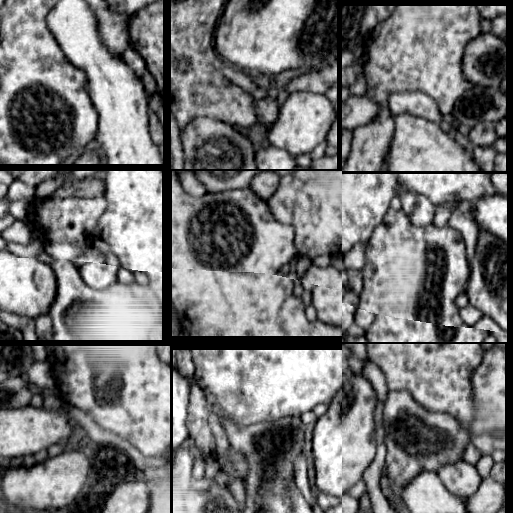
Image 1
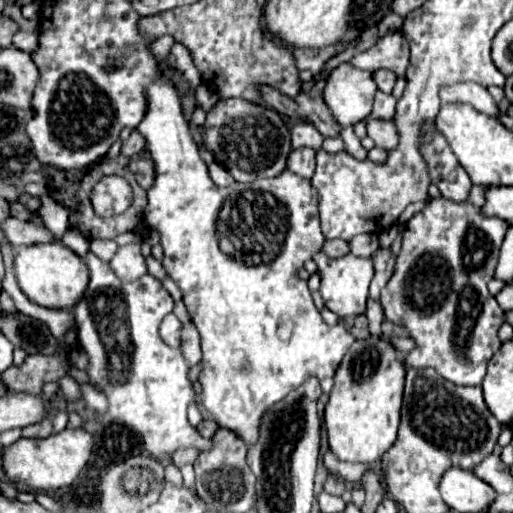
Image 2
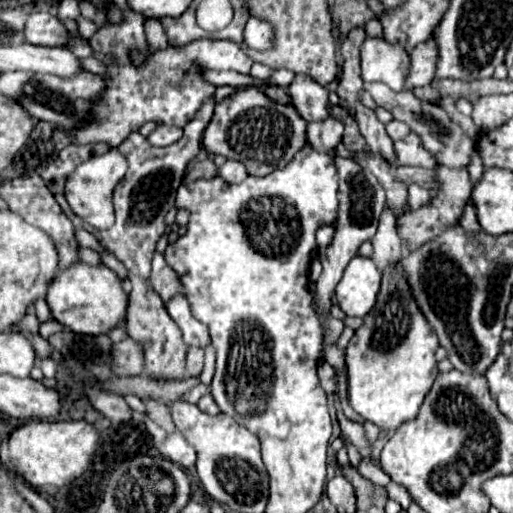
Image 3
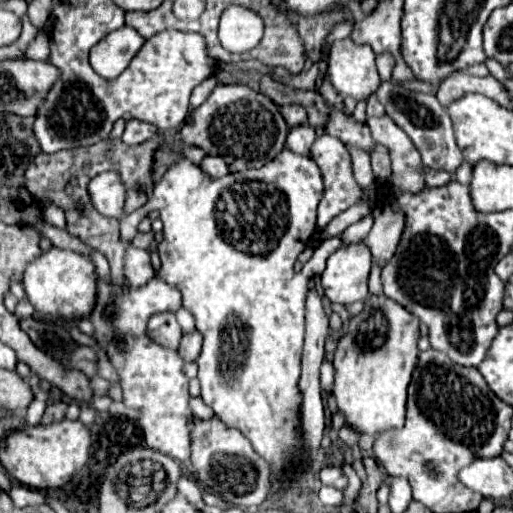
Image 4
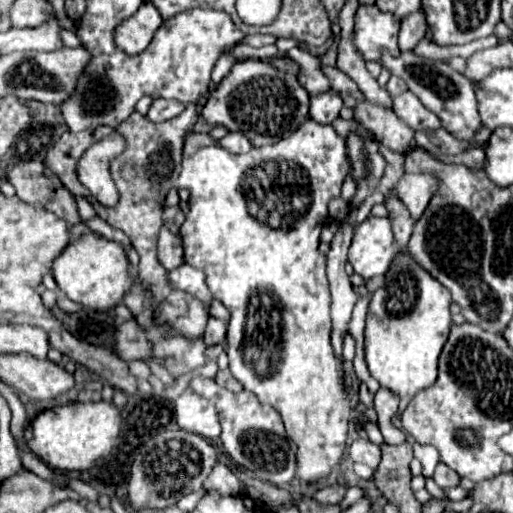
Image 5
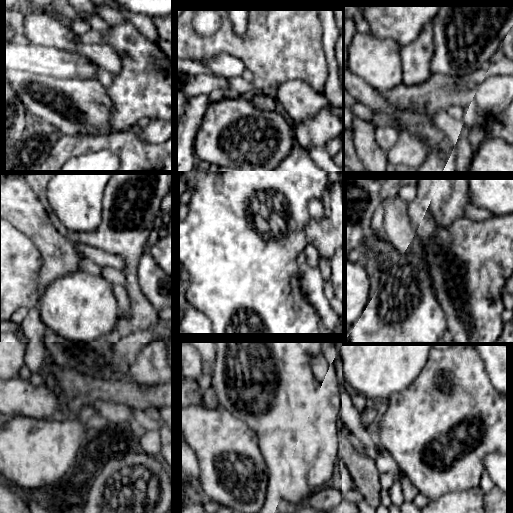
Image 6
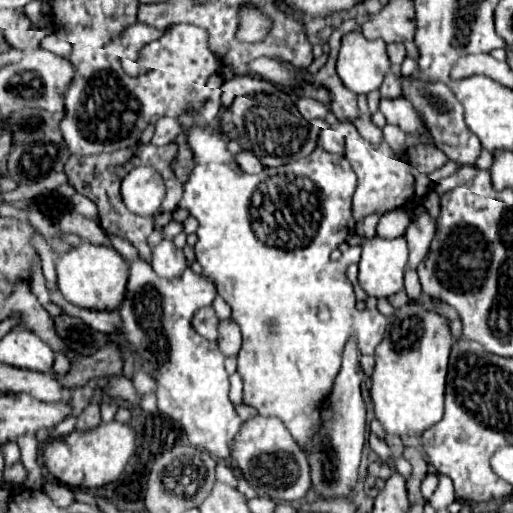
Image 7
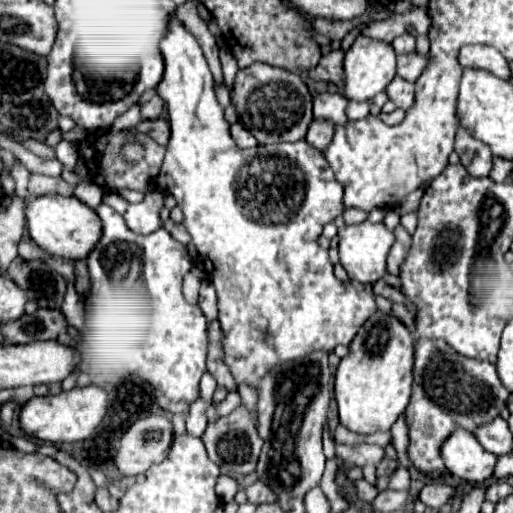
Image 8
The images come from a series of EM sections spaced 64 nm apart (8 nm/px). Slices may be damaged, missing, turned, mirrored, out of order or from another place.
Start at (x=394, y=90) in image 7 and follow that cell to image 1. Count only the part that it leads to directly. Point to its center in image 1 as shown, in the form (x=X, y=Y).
(x=358, y=111)

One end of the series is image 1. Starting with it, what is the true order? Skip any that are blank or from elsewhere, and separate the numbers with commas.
1, 8, 2, 7, 4, 5, 3, 6

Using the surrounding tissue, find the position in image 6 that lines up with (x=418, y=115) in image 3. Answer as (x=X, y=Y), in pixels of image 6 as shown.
(x=407, y=118)

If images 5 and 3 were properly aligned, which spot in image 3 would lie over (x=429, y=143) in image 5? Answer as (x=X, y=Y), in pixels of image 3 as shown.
(x=425, y=186)

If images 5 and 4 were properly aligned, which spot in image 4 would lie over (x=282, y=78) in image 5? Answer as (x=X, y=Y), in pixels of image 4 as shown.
(x=260, y=101)

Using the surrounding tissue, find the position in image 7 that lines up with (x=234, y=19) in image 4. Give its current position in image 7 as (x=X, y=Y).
(x=245, y=8)

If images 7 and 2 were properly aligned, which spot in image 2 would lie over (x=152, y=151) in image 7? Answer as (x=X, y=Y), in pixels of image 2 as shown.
(x=121, y=158)

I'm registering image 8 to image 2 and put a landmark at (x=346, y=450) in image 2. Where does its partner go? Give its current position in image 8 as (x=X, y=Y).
(x=357, y=414)

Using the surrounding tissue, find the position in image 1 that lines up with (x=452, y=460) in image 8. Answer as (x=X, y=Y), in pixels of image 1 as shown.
(x=423, y=507)

